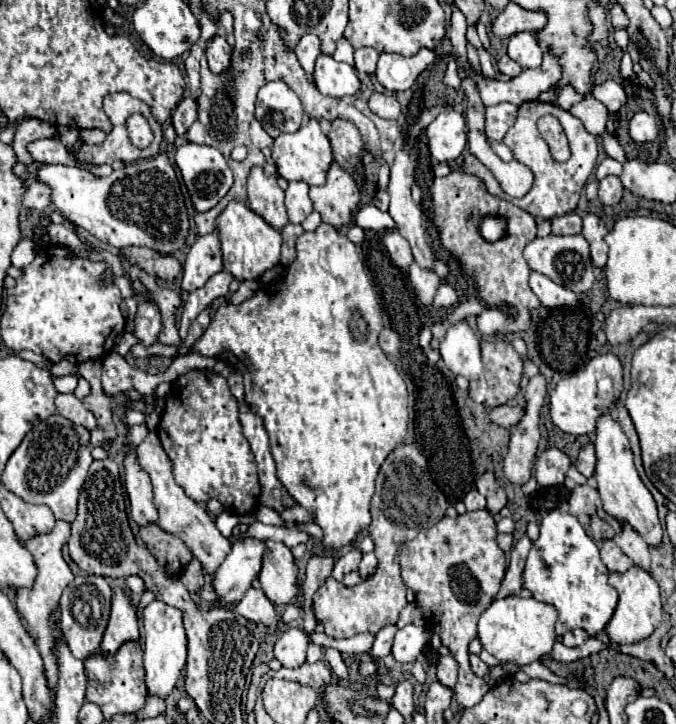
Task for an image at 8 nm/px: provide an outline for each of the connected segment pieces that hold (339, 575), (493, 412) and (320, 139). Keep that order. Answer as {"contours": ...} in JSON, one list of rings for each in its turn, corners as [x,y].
{"contours":[[[[358,548],[348,550],[346,554],[336,560],[334,570],[332,570],[332,576],[334,576],[336,580],[342,580],[349,572],[358,570],[360,558],[362,558],[362,552],[360,552]]],[[[496,406],[496,408],[490,408],[488,410],[488,418],[490,422],[502,426],[502,428],[508,428],[512,424],[516,424],[520,418],[522,418],[524,410],[518,408],[518,406]]],[[[310,118],[308,122],[304,122],[300,126],[298,132],[294,134],[280,134],[274,140],[274,148],[272,148],[272,160],[276,162],[278,168],[278,176],[282,176],[288,182],[306,182],[310,186],[322,186],[326,182],[326,172],[334,160],[332,156],[332,148],[328,138],[322,134],[320,124],[316,118]]]]}

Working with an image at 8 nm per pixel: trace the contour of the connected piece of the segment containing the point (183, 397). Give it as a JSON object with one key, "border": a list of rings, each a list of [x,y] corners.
{"border":[[[190,370],[178,376],[166,394],[156,432],[172,460],[176,482],[192,500],[206,504],[216,498],[224,510],[236,516],[256,512],[262,486],[256,474],[254,454],[238,422],[238,402],[226,378],[212,370]]]}

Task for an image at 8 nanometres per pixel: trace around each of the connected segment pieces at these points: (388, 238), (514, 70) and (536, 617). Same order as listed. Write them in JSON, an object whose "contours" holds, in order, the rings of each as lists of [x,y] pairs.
{"contours":[[[[392,230],[392,232],[386,232],[386,236],[382,238],[382,242],[384,242],[384,246],[386,246],[386,250],[388,250],[392,262],[394,262],[398,268],[408,270],[410,262],[414,260],[408,240],[402,238],[398,230]]],[[[504,54],[504,56],[498,60],[498,70],[500,70],[502,74],[506,74],[506,76],[518,76],[518,74],[522,72],[522,68],[520,68],[512,58],[508,58],[508,54]]],[[[508,596],[492,602],[492,606],[480,616],[478,640],[482,642],[482,648],[500,664],[528,666],[552,652],[552,644],[556,640],[554,624],[556,610],[552,610],[552,606],[544,606],[544,602],[536,602],[534,598]]]]}

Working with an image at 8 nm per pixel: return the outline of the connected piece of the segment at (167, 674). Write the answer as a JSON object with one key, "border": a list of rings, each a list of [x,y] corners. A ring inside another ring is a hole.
{"border":[[[154,600],[152,604],[144,608],[144,630],[146,630],[144,668],[146,668],[148,694],[166,698],[174,690],[174,684],[186,664],[188,638],[186,638],[186,628],[184,628],[184,612],[160,600]]]}

